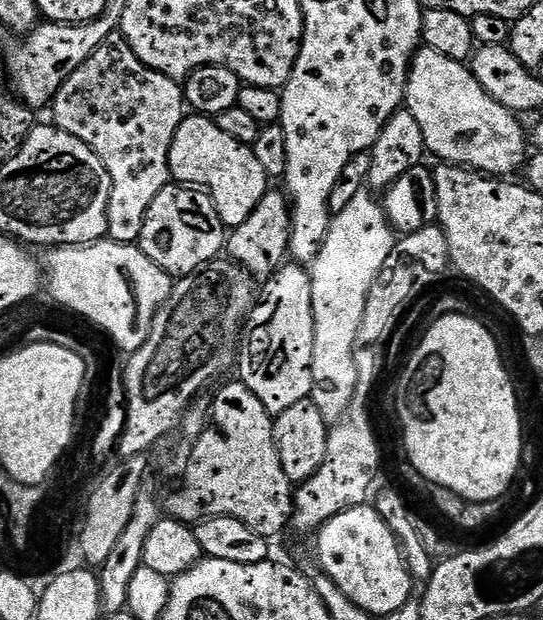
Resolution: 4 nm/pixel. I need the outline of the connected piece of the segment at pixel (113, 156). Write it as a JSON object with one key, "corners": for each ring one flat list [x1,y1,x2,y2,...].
{"corners":[[115,35,98,42,93,55,89,55,89,59,85,59,85,63,81,63,81,67,77,67,69,79,65,79,55,96,54,109,54,124,81,139,81,143,85,143,85,147,89,147,93,155,101,159,105,171,109,171,111,190,107,237,117,243,136,244,141,227,145,227,145,215,149,215,149,207,153,207,153,199,157,199,157,195,161,195,163,188,172,180,169,151,173,147,177,127,185,116,184,86,141,63,141,59,133,55,129,43,122,36]]}

